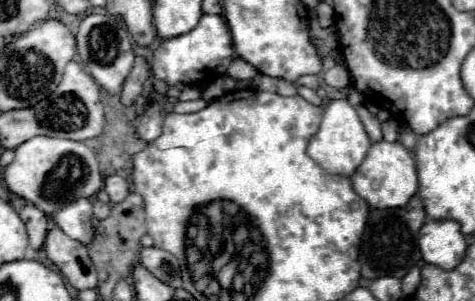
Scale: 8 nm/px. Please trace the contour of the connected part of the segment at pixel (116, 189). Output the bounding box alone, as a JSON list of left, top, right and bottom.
[105,175,129,203]

